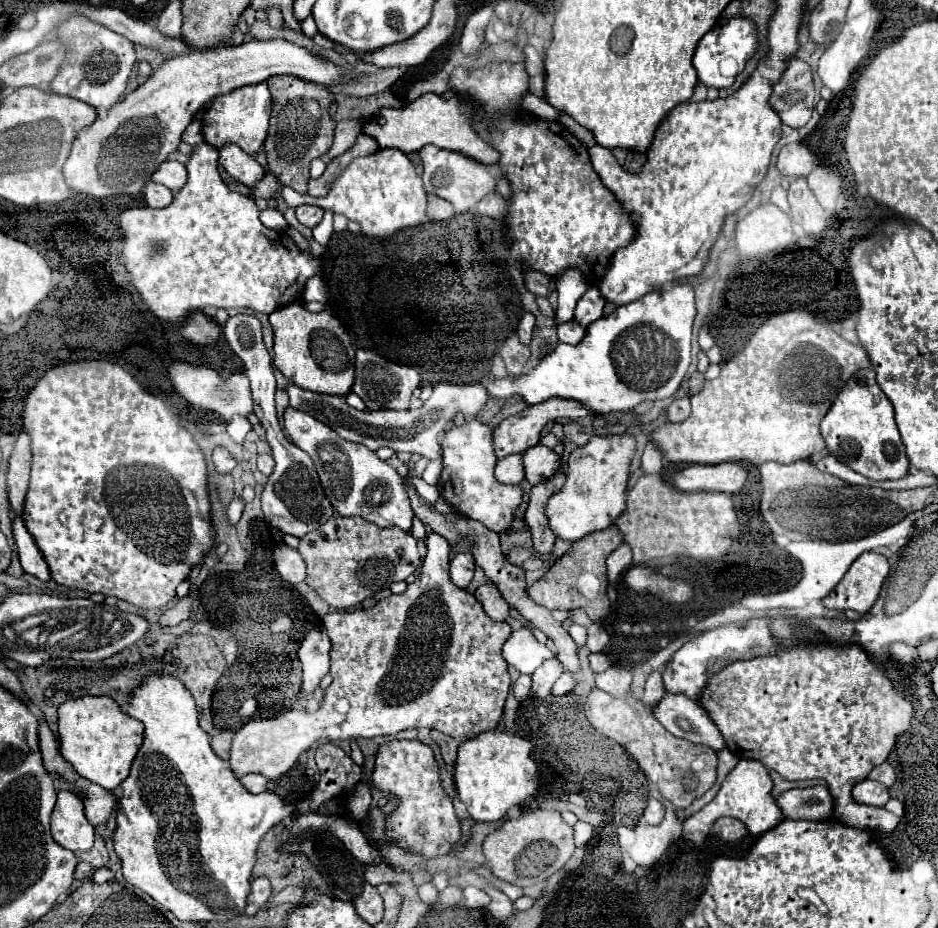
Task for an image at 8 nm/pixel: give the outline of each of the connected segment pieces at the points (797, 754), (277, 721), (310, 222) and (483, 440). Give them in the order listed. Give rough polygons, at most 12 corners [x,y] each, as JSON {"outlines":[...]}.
{"outlines":[[[801,645],[711,677],[727,749],[825,779],[831,819],[891,833],[851,789],[913,705],[859,647]],[[449,577],[323,617],[317,711],[251,719],[235,777],[317,741],[411,727],[473,737],[509,693],[511,635]],[[315,205],[295,207],[299,223],[311,229],[323,219]],[[471,419],[443,437],[437,487],[457,513],[499,535],[519,485],[493,477],[491,429]]]}

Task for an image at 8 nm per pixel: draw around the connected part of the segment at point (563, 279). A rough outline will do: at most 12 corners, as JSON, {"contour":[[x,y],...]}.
{"contour":[[577,269],[557,279],[557,323],[573,317],[589,285]]}

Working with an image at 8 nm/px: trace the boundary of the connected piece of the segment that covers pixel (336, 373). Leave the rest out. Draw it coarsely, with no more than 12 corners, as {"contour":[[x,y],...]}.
{"contour":[[303,303],[269,315],[273,365],[301,389],[345,395],[355,347]]}

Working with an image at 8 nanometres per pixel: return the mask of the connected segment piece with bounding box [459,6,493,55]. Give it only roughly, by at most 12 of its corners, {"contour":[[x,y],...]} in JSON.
{"contour":[[493,8],[467,18],[459,41],[465,55],[479,51]]}

